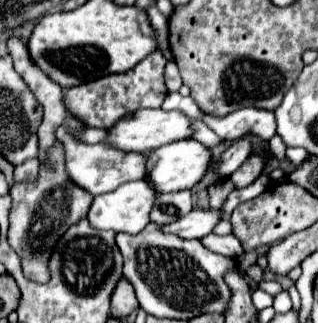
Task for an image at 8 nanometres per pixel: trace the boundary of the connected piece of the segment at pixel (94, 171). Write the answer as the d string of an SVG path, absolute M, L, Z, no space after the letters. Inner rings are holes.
M64 125L56 129L56 135L64 145L64 161L66 161L68 177L78 187L84 187L84 191L88 191L92 197L96 197L100 193L110 193L118 185L124 185L124 183L138 181L138 179L146 177L146 169L144 169L146 167L146 155L142 155L142 153L116 151L114 147L106 147L104 143L100 143L100 145L80 143L68 133L68 129Z

